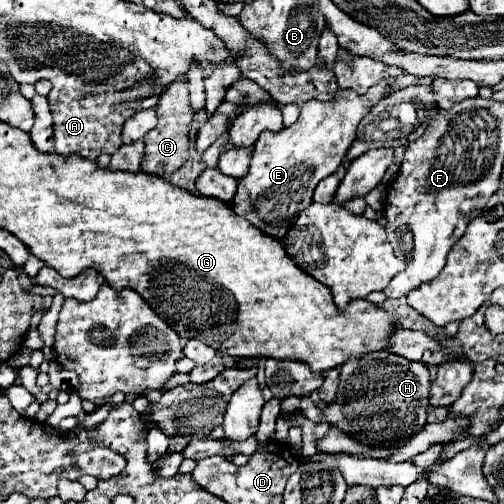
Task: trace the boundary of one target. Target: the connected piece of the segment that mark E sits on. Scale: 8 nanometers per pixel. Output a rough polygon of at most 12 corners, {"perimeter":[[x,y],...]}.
{"perimeter":[[366,96],[310,100],[264,132],[232,210],[280,240],[342,166]]}

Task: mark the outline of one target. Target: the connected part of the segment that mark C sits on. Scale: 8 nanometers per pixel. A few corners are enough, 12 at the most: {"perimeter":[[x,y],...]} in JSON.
{"perimeter":[[188,82],[160,96],[144,136],[142,172],[166,176],[188,160]]}

